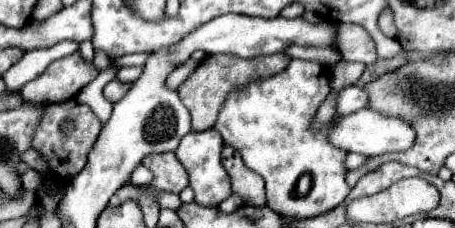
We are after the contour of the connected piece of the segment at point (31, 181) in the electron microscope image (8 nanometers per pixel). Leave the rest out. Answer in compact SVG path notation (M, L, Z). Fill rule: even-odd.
M28 169L21 175L22 188L24 190L38 190L39 186L43 184L43 180L39 173L33 169Z

